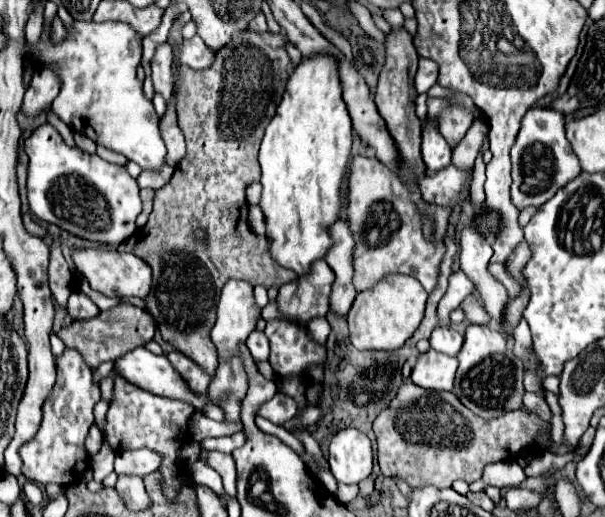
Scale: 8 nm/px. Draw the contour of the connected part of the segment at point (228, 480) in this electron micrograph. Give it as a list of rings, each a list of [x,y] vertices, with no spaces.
[[[211,451],[205,457],[201,457],[203,461],[207,461],[223,479],[223,489],[229,497],[235,497],[235,461],[231,455],[219,453],[219,451]]]

